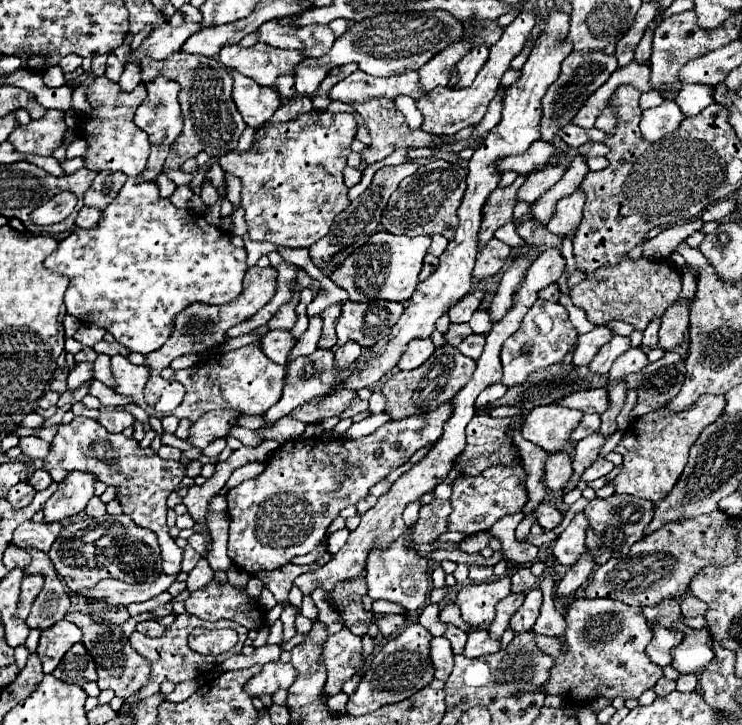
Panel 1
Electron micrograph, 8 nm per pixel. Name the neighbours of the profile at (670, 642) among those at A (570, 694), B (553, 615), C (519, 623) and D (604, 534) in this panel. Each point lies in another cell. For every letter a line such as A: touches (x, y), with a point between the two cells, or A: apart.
A: touches (648, 644)
B: apart
C: apart
D: apart

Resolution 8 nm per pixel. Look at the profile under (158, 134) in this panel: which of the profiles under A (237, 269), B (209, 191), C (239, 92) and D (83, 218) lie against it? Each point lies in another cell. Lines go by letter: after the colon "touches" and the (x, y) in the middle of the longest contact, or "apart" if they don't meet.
A: touches (146, 179)
B: apart
C: apart
D: apart

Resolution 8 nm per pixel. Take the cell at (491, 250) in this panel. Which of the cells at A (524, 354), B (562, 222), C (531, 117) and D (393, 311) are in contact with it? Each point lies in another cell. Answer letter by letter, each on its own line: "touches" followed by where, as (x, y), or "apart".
A: apart
B: apart
C: touches (474, 262)
D: apart

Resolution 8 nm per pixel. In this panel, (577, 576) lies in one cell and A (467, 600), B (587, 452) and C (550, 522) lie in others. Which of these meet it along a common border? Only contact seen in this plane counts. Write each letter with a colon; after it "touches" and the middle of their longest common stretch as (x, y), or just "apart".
A: apart
B: apart
C: apart

